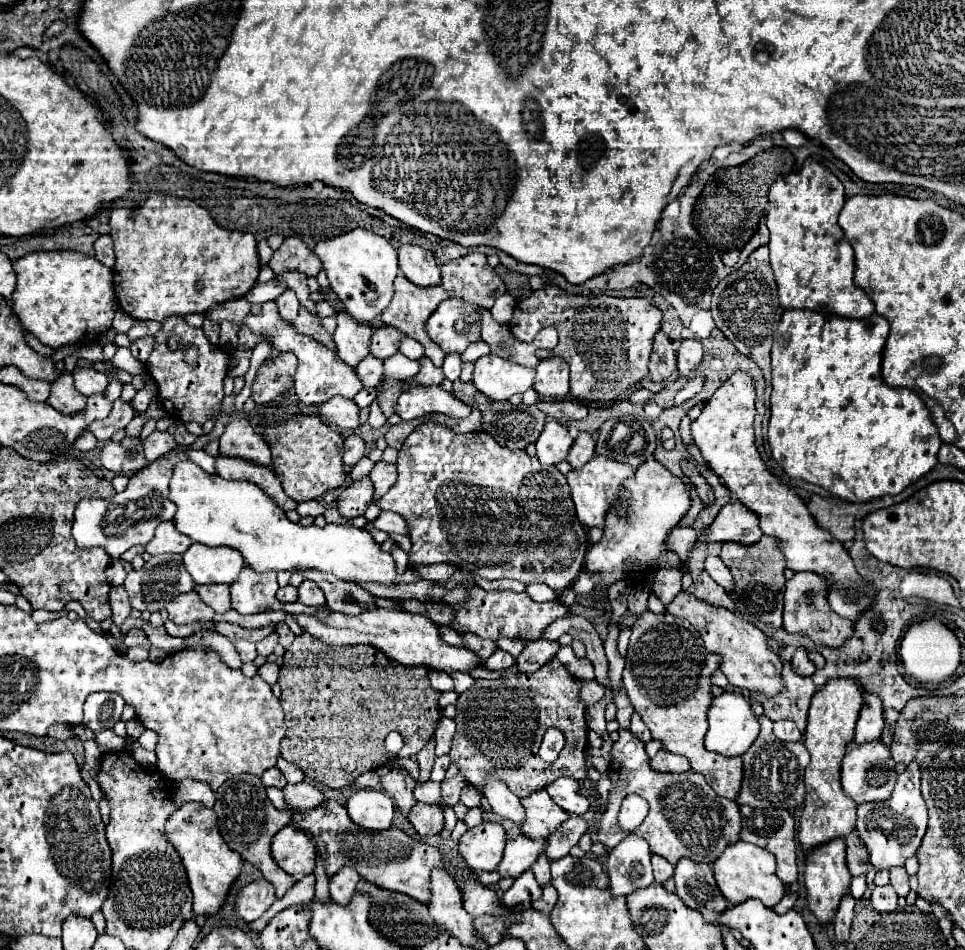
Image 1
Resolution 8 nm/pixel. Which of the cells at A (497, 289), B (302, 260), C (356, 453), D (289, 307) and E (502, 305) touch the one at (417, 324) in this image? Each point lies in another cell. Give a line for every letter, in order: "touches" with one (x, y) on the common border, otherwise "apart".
A: touches (445, 290)
B: apart
C: apart
D: apart
E: apart

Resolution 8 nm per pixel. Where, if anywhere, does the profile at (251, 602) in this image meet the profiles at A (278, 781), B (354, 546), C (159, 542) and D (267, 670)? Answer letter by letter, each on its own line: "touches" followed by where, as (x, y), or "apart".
A: apart
B: touches (258, 572)
C: apart
D: apart

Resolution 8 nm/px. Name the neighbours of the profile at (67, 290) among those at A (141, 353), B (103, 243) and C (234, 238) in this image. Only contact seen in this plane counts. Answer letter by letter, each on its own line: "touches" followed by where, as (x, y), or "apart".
A: apart
B: touches (102, 263)
C: touches (113, 285)

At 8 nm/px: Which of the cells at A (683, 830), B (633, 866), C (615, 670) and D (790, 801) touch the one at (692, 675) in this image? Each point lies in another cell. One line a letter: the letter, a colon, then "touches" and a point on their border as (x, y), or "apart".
A: touches (712, 787)
B: apart
C: touches (622, 670)
D: touches (742, 780)

